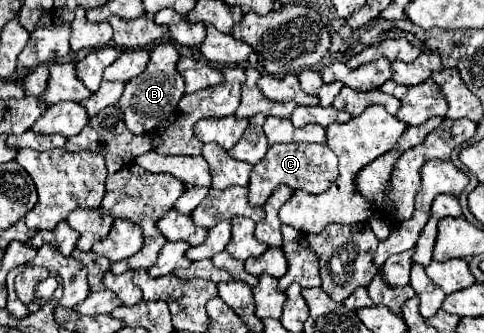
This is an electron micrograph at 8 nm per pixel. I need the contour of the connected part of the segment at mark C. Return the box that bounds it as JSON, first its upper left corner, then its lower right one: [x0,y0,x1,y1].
[249,143,337,207]

